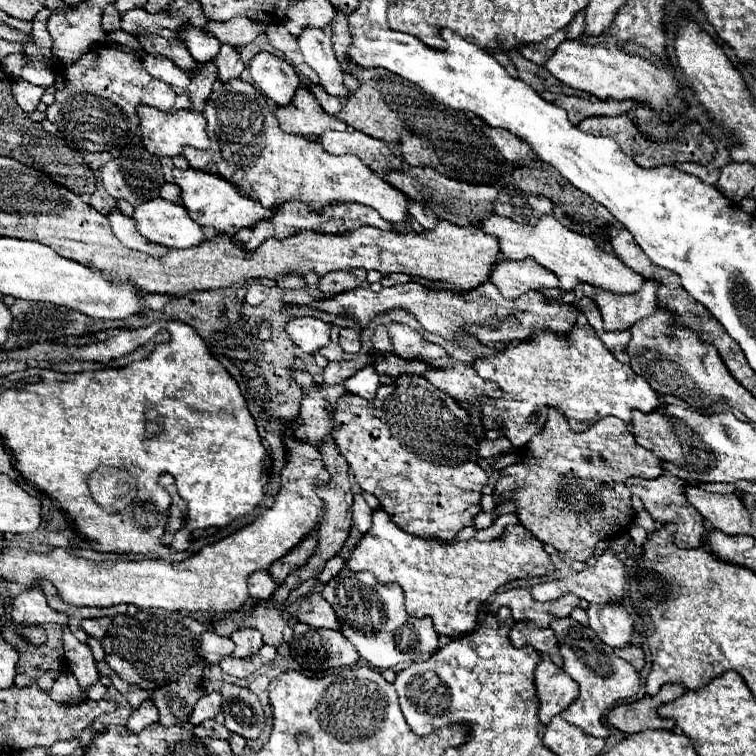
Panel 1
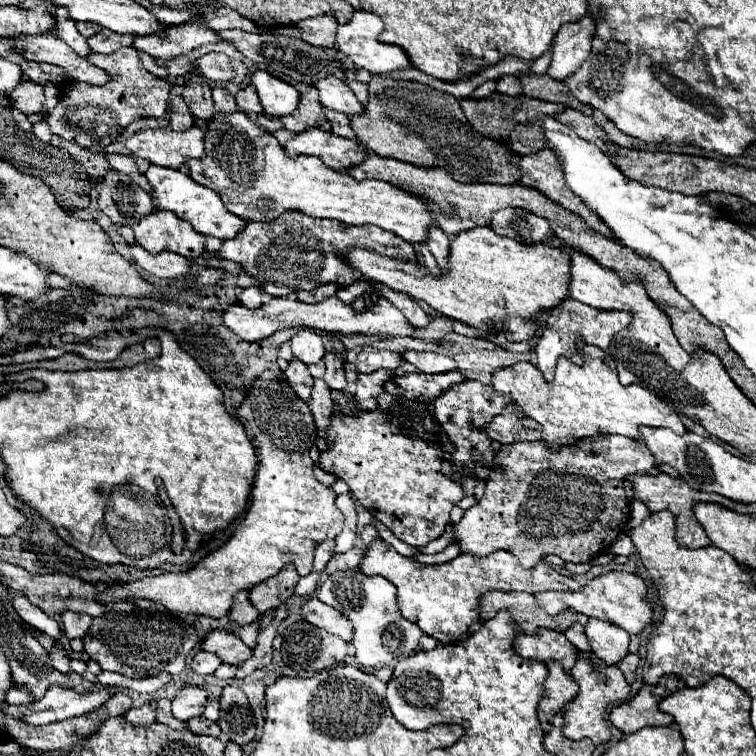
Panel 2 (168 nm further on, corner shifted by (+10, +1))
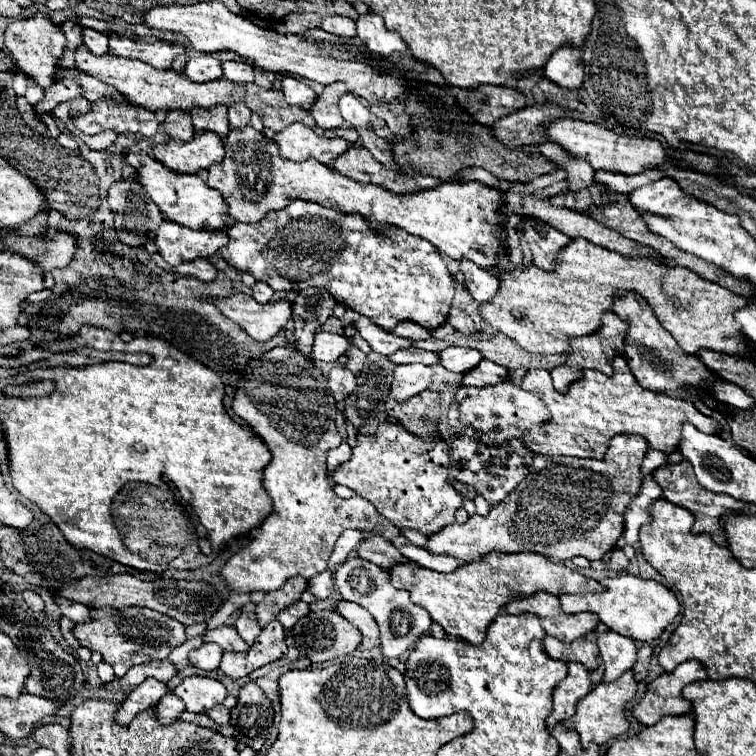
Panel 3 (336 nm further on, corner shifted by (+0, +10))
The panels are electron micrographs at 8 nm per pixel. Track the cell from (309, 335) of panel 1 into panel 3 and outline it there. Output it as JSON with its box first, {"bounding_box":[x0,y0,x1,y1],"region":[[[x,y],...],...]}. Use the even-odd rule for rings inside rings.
{"bounding_box":[313,331,349,361],"region":[[[321,331],[315,335],[313,359],[315,361],[337,361],[341,355],[347,355],[349,339],[339,333]]]}

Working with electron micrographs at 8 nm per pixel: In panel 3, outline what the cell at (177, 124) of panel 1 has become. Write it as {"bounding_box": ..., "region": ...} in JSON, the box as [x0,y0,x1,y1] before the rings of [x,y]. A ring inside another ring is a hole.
{"bounding_box":[153,131,225,173],"region":[[[207,131],[189,143],[183,141],[169,141],[165,145],[155,145],[153,155],[173,173],[199,173],[225,157],[223,141]]]}

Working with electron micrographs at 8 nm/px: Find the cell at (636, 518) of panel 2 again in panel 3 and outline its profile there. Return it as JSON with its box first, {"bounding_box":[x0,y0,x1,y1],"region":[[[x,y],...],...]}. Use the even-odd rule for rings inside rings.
{"bounding_box":[641,449,668,479],"region":[[[649,449],[641,466],[642,479],[645,477],[645,475],[652,473],[653,470],[666,465],[667,461],[668,455],[665,455],[665,453],[661,451]]]}

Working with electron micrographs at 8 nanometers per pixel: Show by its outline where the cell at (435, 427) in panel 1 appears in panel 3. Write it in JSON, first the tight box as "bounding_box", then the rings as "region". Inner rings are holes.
{"bounding_box":[333,423,463,535],"region":[[[399,423],[379,425],[373,437],[359,435],[353,457],[337,467],[333,481],[373,503],[379,515],[395,527],[415,529],[423,535],[437,533],[455,523],[455,511],[463,505],[463,497],[449,483],[447,443],[443,439],[421,441]]]}

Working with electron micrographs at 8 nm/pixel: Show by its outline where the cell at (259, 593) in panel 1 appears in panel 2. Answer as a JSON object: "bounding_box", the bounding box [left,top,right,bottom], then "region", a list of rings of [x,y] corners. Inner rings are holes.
{"bounding_box":[229,590,259,624],"region":[[[239,590],[235,594],[233,606],[229,610],[229,620],[235,624],[251,624],[257,618],[259,618],[259,614],[257,614],[257,608],[253,606],[253,602],[249,602],[249,592]]]}

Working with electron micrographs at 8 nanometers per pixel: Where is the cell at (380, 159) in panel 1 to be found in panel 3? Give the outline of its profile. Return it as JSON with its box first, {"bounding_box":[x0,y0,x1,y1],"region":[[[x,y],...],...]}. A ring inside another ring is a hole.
{"bounding_box":[273,123,351,165],"region":[[[293,123],[281,133],[275,133],[273,141],[279,147],[279,155],[289,161],[307,161],[317,159],[323,165],[331,165],[335,157],[347,151],[351,145],[343,139],[327,139],[303,123]]]}

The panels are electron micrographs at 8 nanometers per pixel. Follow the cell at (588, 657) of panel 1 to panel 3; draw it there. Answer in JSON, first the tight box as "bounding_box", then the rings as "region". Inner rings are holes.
{"bounding_box":[563,671,637,747],"region":[[[631,671],[623,673],[617,681],[613,683],[601,683],[597,687],[593,687],[593,691],[589,695],[585,695],[579,705],[577,705],[577,713],[563,721],[563,725],[567,729],[573,729],[579,733],[581,737],[581,745],[587,747],[589,743],[597,743],[597,745],[605,745],[609,739],[623,735],[629,729],[629,717],[627,717],[627,703],[635,699],[637,693],[637,681],[633,677]]]}

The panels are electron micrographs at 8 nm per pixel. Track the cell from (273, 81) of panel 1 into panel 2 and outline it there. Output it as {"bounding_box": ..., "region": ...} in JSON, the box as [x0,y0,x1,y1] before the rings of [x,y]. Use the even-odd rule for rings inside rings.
{"bounding_box":[249,70,299,116],"region":[[[255,70],[249,76],[249,80],[259,94],[259,100],[265,108],[265,114],[287,116],[297,108],[299,92],[291,84],[283,82],[281,78],[275,78],[267,70]]]}

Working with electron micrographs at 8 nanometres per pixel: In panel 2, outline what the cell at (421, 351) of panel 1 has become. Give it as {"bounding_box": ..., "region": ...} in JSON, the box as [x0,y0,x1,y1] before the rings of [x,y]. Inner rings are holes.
{"bounding_box":[402,350,457,374],"region":[[[408,350],[402,355],[405,361],[413,366],[417,366],[425,374],[439,374],[439,372],[449,372],[455,370],[457,364],[453,358],[441,352],[425,352]]]}

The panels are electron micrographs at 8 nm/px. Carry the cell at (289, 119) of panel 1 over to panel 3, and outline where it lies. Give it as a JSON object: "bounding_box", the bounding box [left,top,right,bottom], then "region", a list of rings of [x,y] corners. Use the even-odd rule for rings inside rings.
{"bounding_box":[311,83,349,129],"region":[[[331,83],[317,97],[317,101],[311,107],[311,115],[321,129],[335,129],[335,127],[343,125],[343,117],[339,113],[339,97],[347,91],[349,91],[347,85]]]}

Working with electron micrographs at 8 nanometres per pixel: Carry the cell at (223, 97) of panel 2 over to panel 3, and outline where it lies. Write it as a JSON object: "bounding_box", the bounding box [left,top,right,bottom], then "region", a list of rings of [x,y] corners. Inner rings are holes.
{"bounding_box":[229,105,251,129],"region":[[[235,105],[229,111],[229,127],[231,129],[243,129],[245,125],[249,125],[251,119],[251,111],[245,105]]]}

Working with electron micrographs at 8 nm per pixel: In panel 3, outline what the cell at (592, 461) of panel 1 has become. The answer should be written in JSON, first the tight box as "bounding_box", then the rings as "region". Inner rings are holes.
{"bounding_box":[423,435,647,563],"region":[[[615,435],[605,453],[603,461],[591,459],[575,459],[575,457],[533,457],[533,473],[527,475],[497,507],[489,511],[487,517],[473,515],[463,525],[447,525],[439,533],[429,535],[429,541],[423,545],[429,553],[435,555],[451,555],[459,561],[471,563],[483,559],[491,551],[497,553],[521,553],[531,551],[553,559],[573,559],[577,555],[587,557],[589,561],[601,559],[607,551],[615,549],[617,539],[623,533],[623,513],[629,501],[637,495],[641,487],[641,463],[647,453],[647,441],[639,435]]]}

